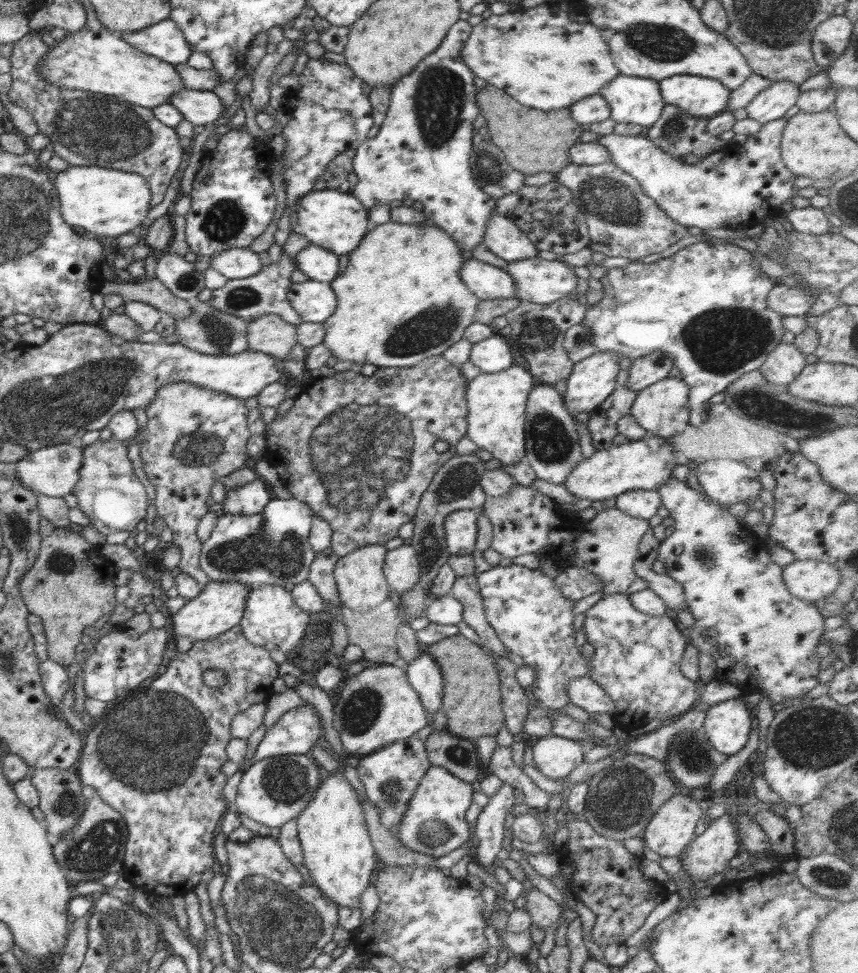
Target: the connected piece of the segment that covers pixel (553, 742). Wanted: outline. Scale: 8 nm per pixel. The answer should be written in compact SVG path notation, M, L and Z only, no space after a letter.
M548 735L532 746L535 768L552 780L566 778L582 761L586 745L569 738Z

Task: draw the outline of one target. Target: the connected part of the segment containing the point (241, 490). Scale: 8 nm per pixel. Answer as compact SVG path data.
M260 478L230 489L223 500L219 514L260 514L271 501L269 486Z

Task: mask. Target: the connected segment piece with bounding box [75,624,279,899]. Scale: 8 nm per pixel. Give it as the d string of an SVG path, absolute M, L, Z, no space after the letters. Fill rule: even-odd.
M238 624L230 630L211 636L206 640L193 641L193 645L187 652L179 652L178 655L169 662L166 672L159 675L151 684L142 690L136 687L134 690L125 693L120 699L107 703L105 711L100 718L95 720L94 726L88 725L84 732L84 746L82 747L80 758L76 762L76 773L85 786L91 786L97 790L104 803L108 803L114 811L118 811L126 826L128 826L128 840L126 840L126 852L123 858L123 877L129 881L134 888L140 888L148 896L159 896L167 899L171 896L183 896L193 892L194 888L200 884L202 874L206 870L215 870L217 860L214 854L214 830L218 826L218 821L222 820L224 814L232 808L231 802L226 800L222 789L228 777L220 770L221 766L228 760L225 748L228 741L233 737L231 733L231 722L235 714L246 710L253 704L266 703L269 696L274 692L272 682L278 677L279 665L270 657L269 650L261 646L254 646L242 634L241 626ZM210 669L218 669L225 672L225 683L220 688L210 688L203 681L203 674Z

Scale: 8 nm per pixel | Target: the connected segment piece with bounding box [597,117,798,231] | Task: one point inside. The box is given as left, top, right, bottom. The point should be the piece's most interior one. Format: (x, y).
(741, 185)

